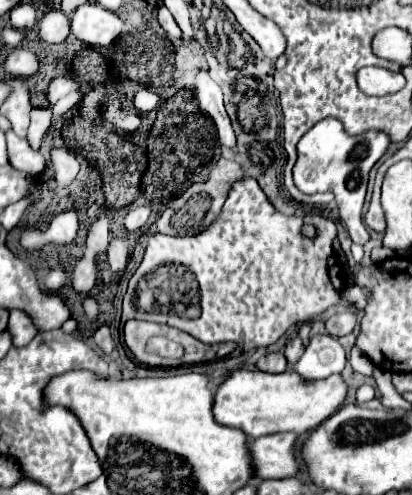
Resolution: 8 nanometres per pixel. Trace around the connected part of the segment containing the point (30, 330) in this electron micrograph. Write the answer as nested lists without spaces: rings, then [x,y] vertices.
[[[20,312],[10,314],[6,332],[10,334],[12,346],[16,346],[16,348],[26,346],[36,336],[36,328],[32,326],[32,320],[26,314],[20,314]]]

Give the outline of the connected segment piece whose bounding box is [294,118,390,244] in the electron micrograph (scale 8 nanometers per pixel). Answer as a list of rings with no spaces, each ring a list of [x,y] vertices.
[[[326,118],[318,122],[312,130],[308,130],[302,140],[298,142],[298,160],[294,166],[294,182],[304,194],[314,192],[334,192],[336,204],[340,210],[340,218],[346,224],[350,238],[356,244],[368,242],[370,234],[362,224],[362,204],[366,196],[368,172],[376,164],[376,160],[386,152],[390,146],[388,136],[384,132],[368,132],[360,136],[348,136],[340,122]]]

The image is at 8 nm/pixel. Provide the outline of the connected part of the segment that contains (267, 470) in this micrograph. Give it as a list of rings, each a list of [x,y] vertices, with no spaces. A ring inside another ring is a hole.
[[[270,434],[250,442],[256,478],[290,478],[300,472],[298,436]]]

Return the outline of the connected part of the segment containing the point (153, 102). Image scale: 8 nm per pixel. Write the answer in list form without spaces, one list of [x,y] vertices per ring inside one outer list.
[[[152,88],[140,90],[140,92],[136,94],[136,98],[134,98],[134,106],[136,106],[136,110],[138,110],[140,114],[154,110],[154,108],[158,106],[158,102],[160,102],[160,96],[158,96]]]

